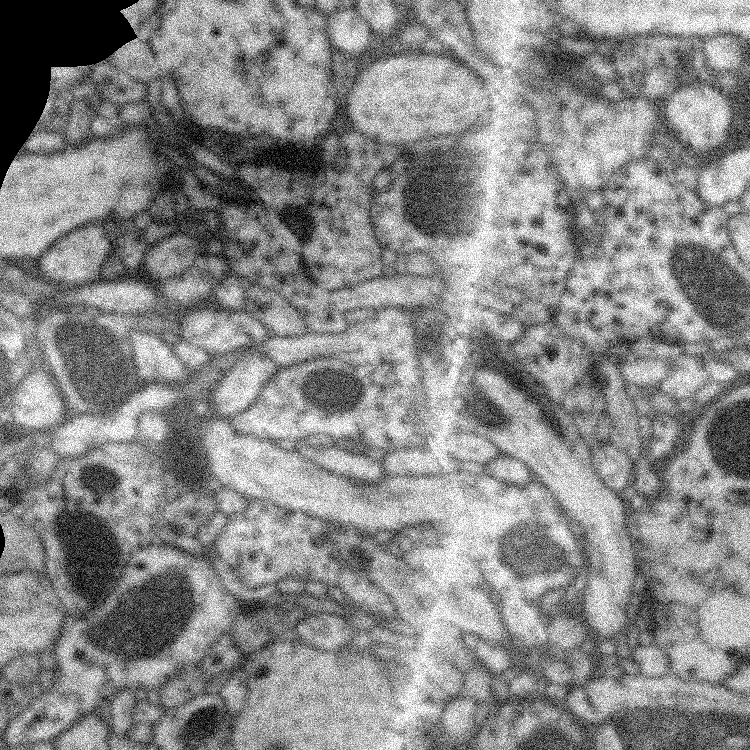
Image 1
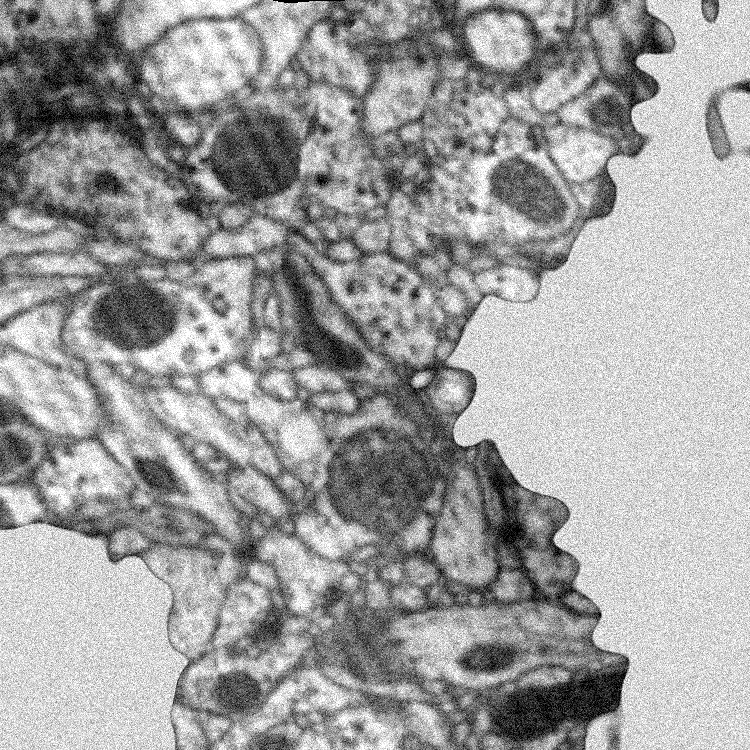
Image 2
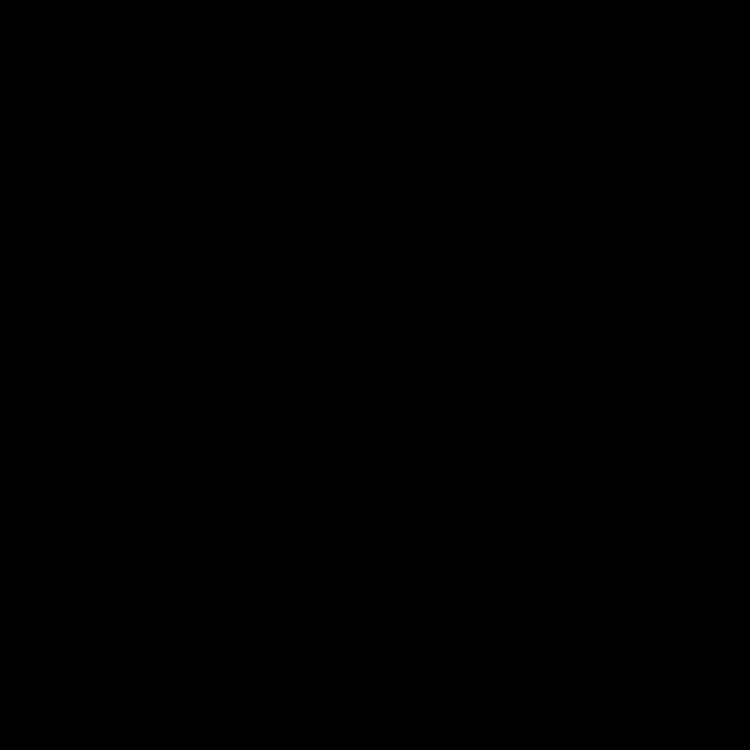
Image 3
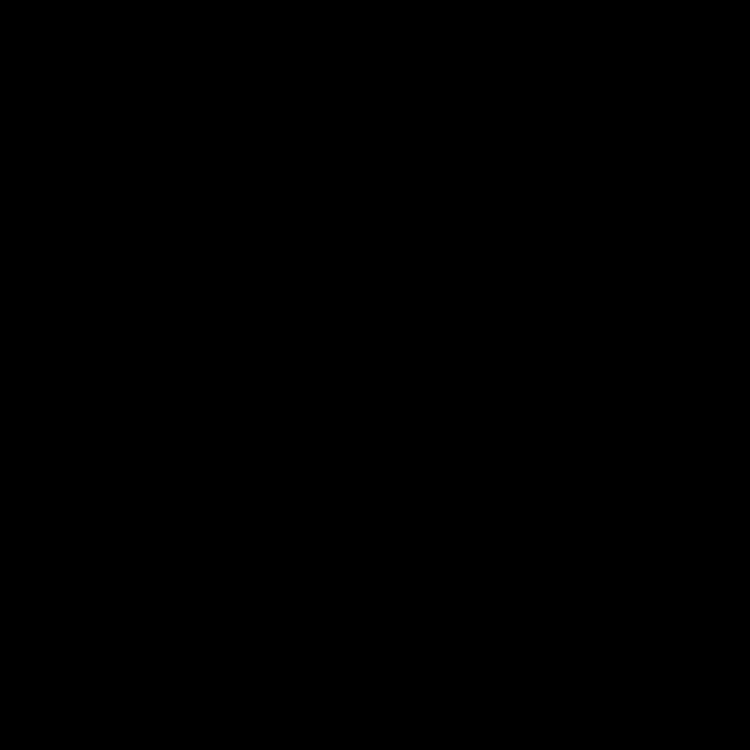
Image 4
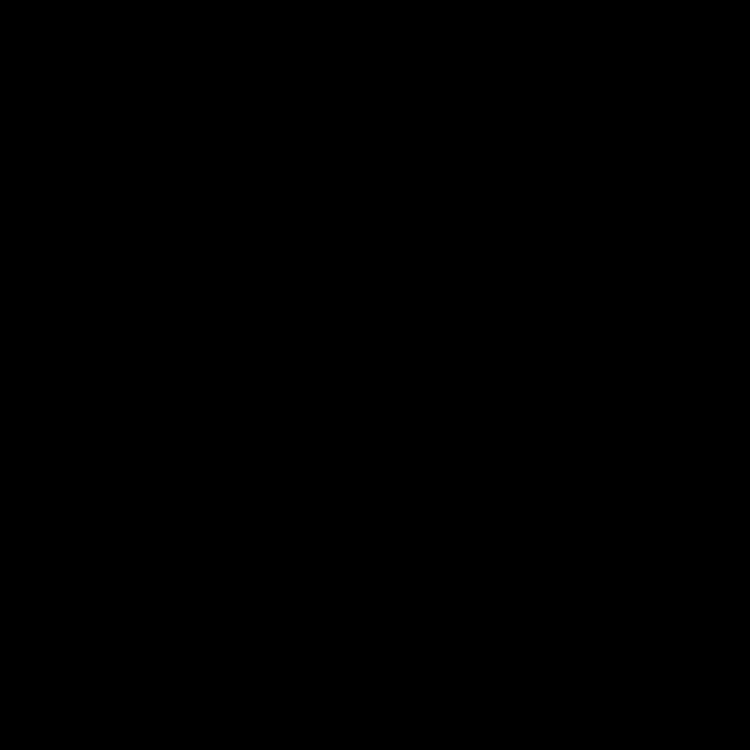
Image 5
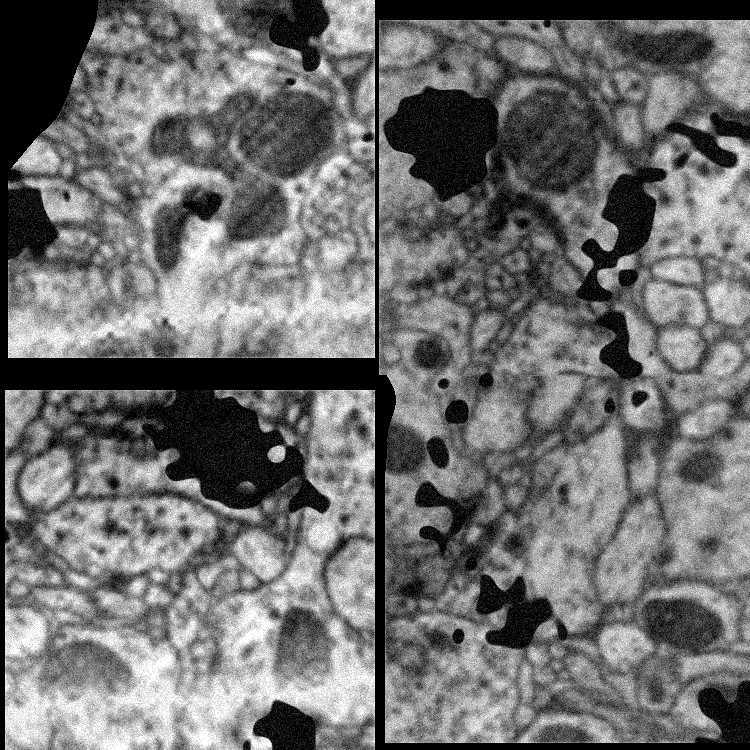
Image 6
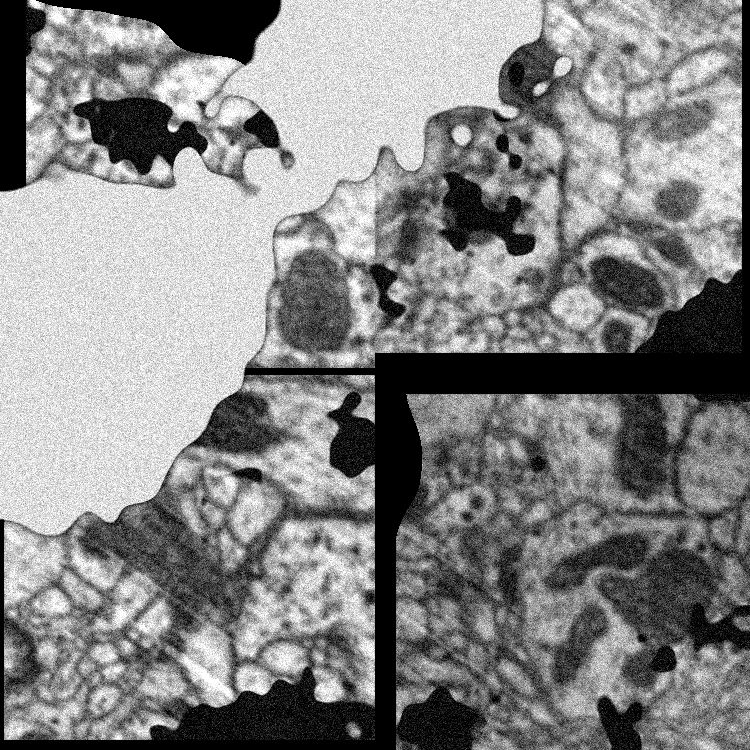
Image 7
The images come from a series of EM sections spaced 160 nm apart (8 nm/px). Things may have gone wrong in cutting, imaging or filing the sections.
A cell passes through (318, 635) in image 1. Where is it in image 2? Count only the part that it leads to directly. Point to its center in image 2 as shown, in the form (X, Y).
(125, 541)

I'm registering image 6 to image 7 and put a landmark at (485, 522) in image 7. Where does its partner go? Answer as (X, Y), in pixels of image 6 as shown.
(110, 48)

